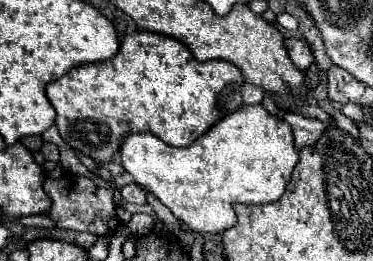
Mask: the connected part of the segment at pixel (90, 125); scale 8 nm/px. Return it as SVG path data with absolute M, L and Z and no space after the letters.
M137 31L125 35L115 59L77 65L63 77L47 83L47 97L57 111L55 123L61 139L69 147L79 149L99 163L105 163L117 157L123 137L135 131L151 131L173 147L191 145L227 113L233 113L243 105L243 85L243 73L233 63L223 59L197 61L187 45L177 39L153 31Z

